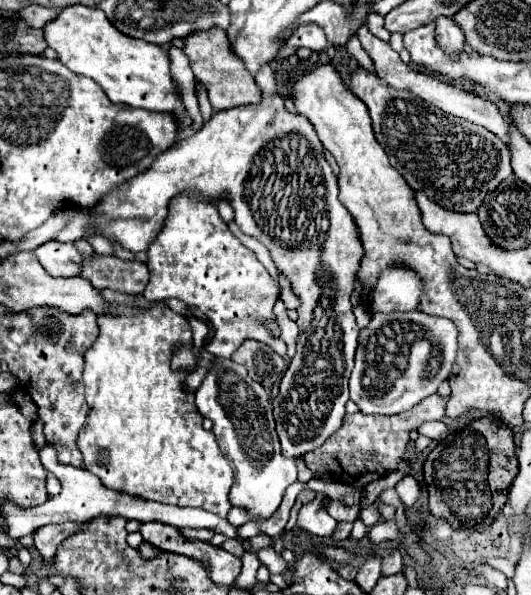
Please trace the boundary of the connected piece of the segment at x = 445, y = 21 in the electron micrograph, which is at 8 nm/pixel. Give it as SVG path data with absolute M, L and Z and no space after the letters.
M448 16L436 18L436 40L440 48L444 48L448 54L456 54L464 48L462 28Z

